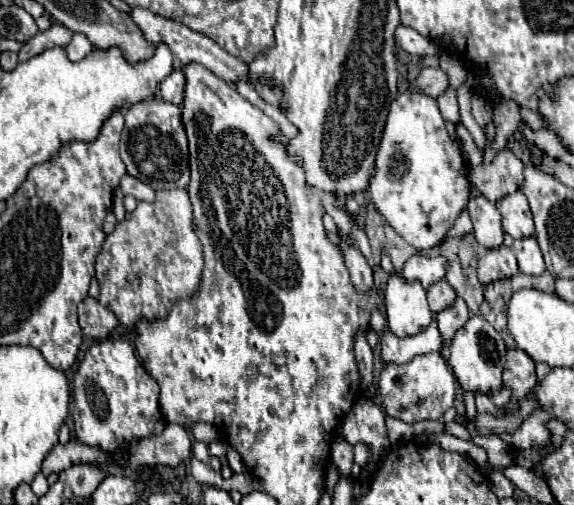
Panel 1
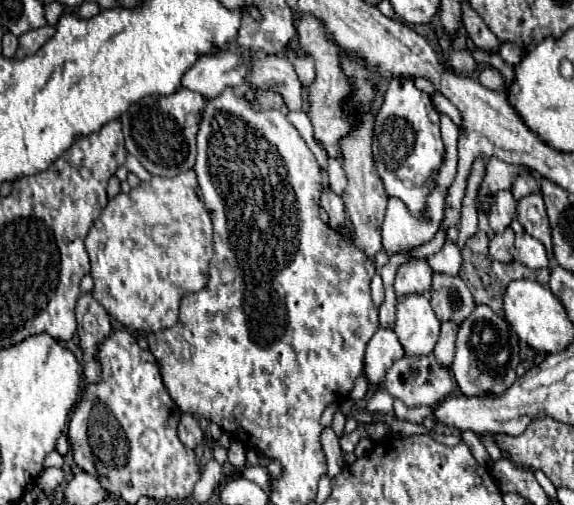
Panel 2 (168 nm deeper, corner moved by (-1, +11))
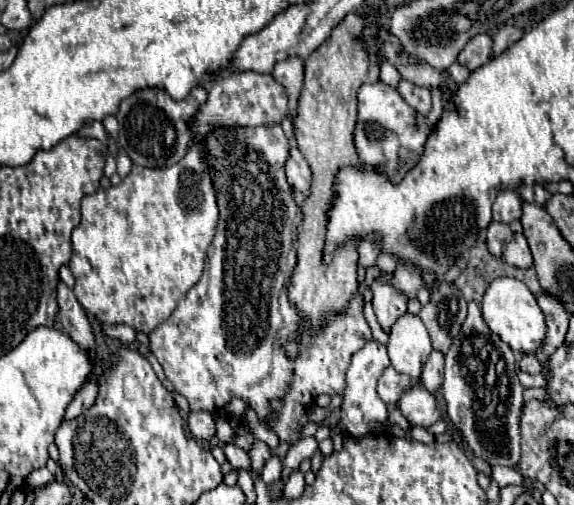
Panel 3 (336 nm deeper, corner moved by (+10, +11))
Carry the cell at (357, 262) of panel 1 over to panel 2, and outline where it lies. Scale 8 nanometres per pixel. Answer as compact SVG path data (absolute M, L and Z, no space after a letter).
M331 188L321 190L321 206L327 210L329 220L343 220L343 200Z

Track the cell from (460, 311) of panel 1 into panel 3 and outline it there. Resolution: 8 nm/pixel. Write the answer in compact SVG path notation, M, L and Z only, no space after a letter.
M434 350L428 358L428 362L424 364L424 370L422 370L422 386L428 390L428 392L434 392L440 388L442 384L442 372L444 372L444 354L440 350Z

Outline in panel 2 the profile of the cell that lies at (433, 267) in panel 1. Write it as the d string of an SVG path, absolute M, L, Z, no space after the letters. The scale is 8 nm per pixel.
M409 260L405 262L395 276L395 296L409 296L409 294L423 294L431 288L433 270L429 268L427 260Z

